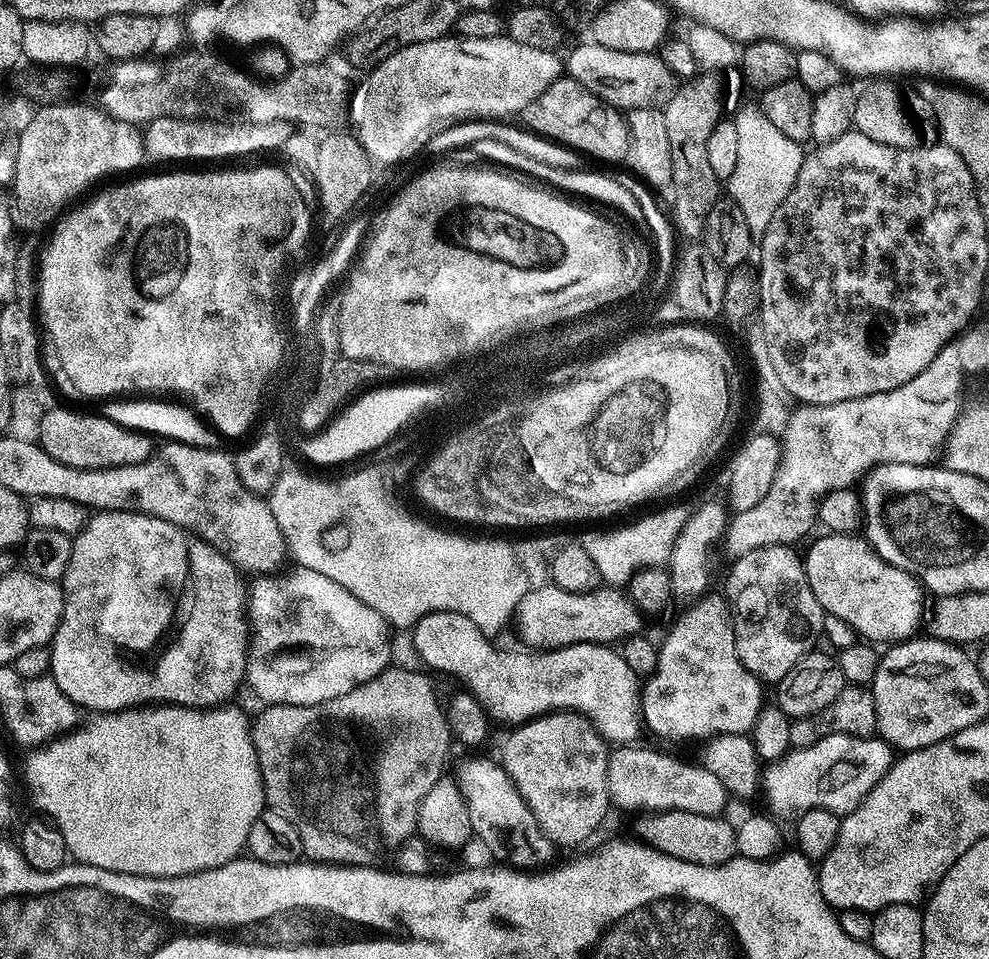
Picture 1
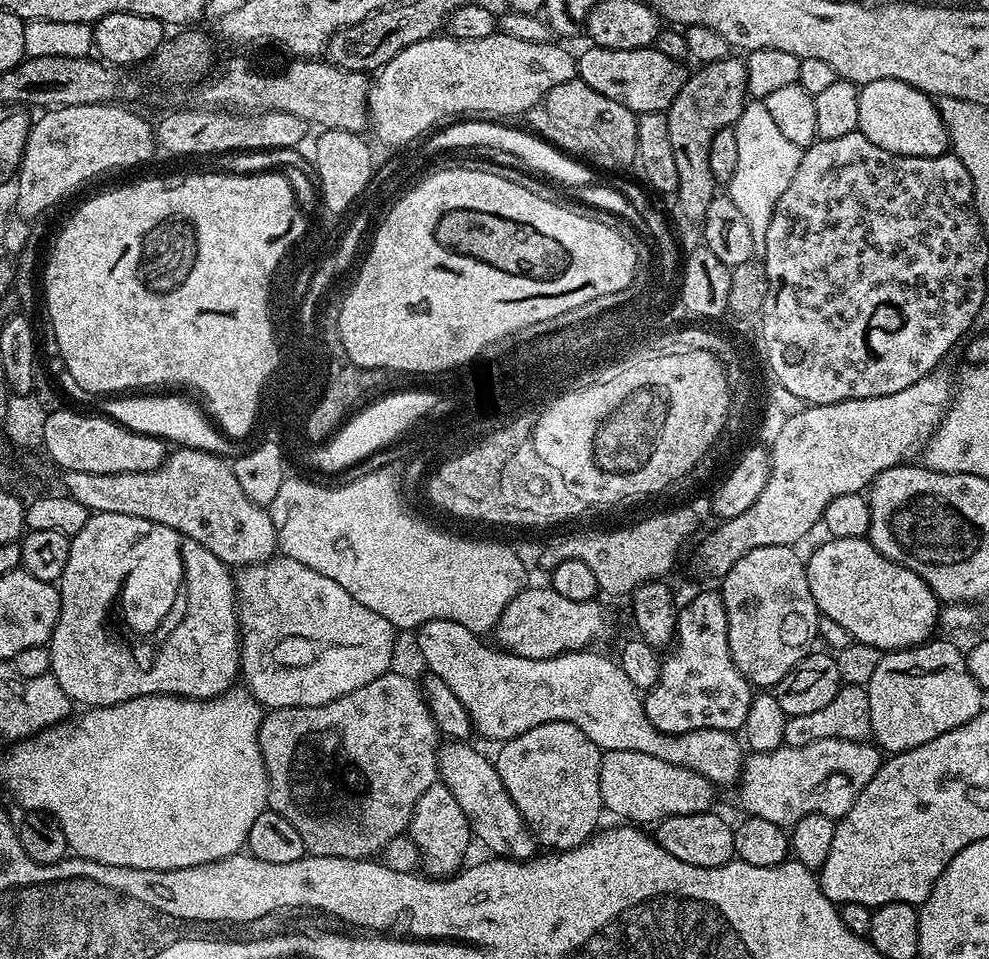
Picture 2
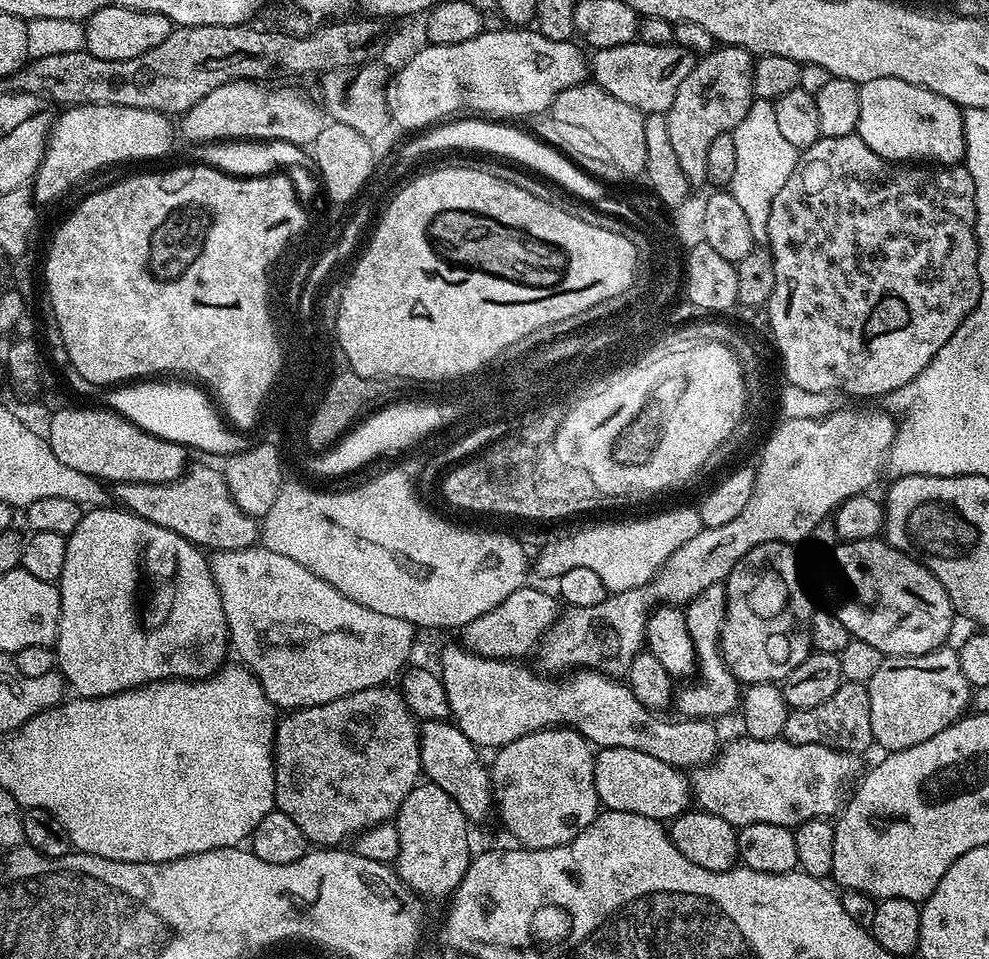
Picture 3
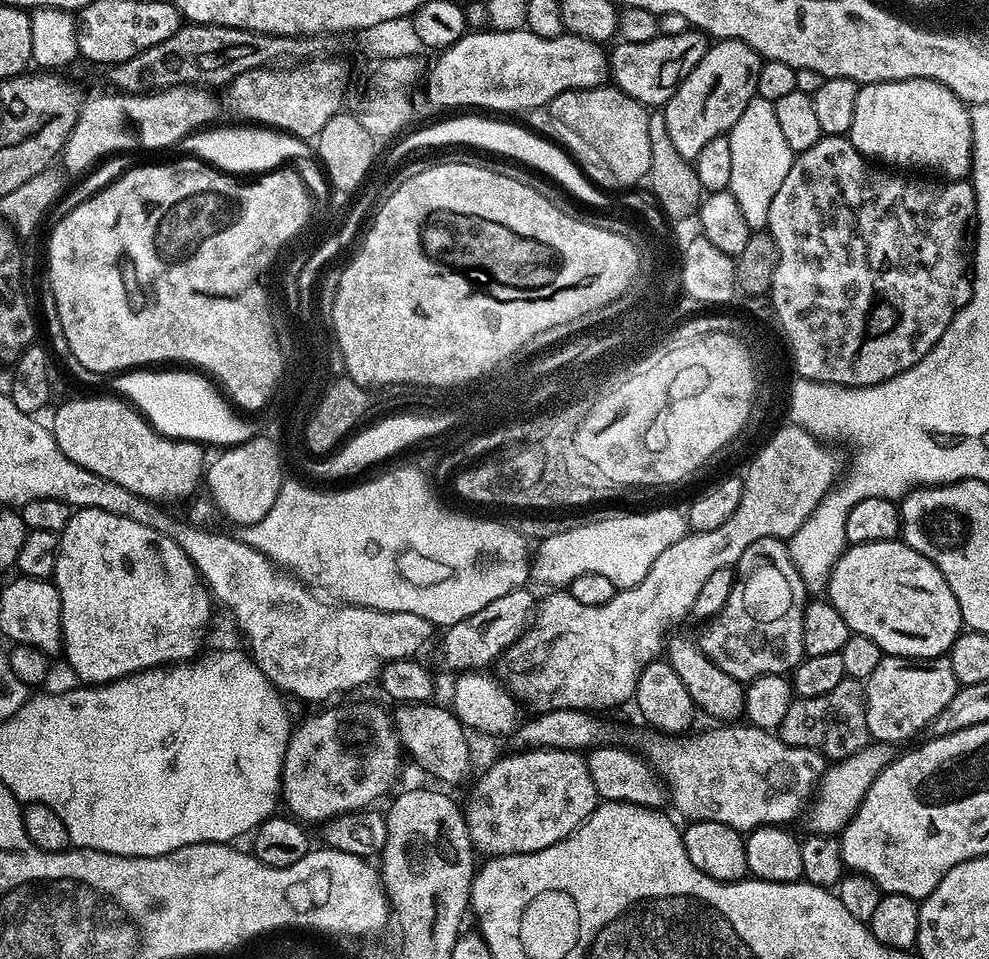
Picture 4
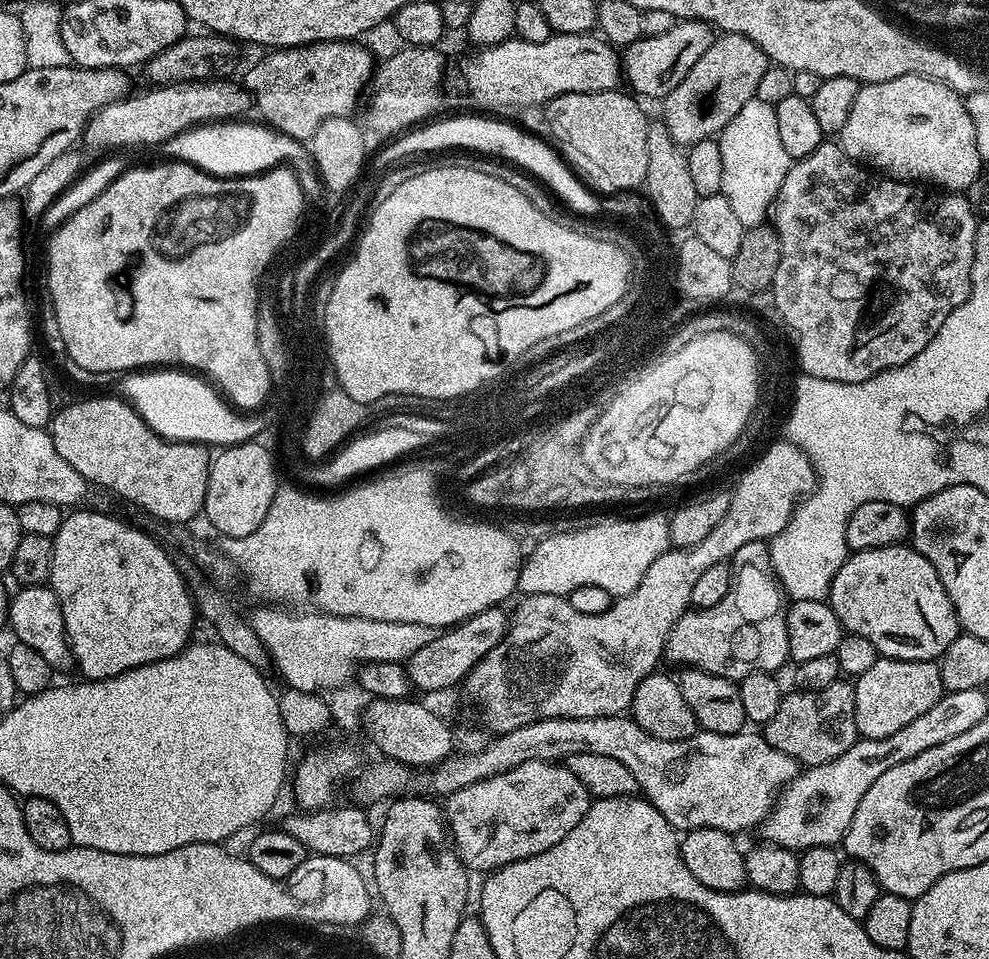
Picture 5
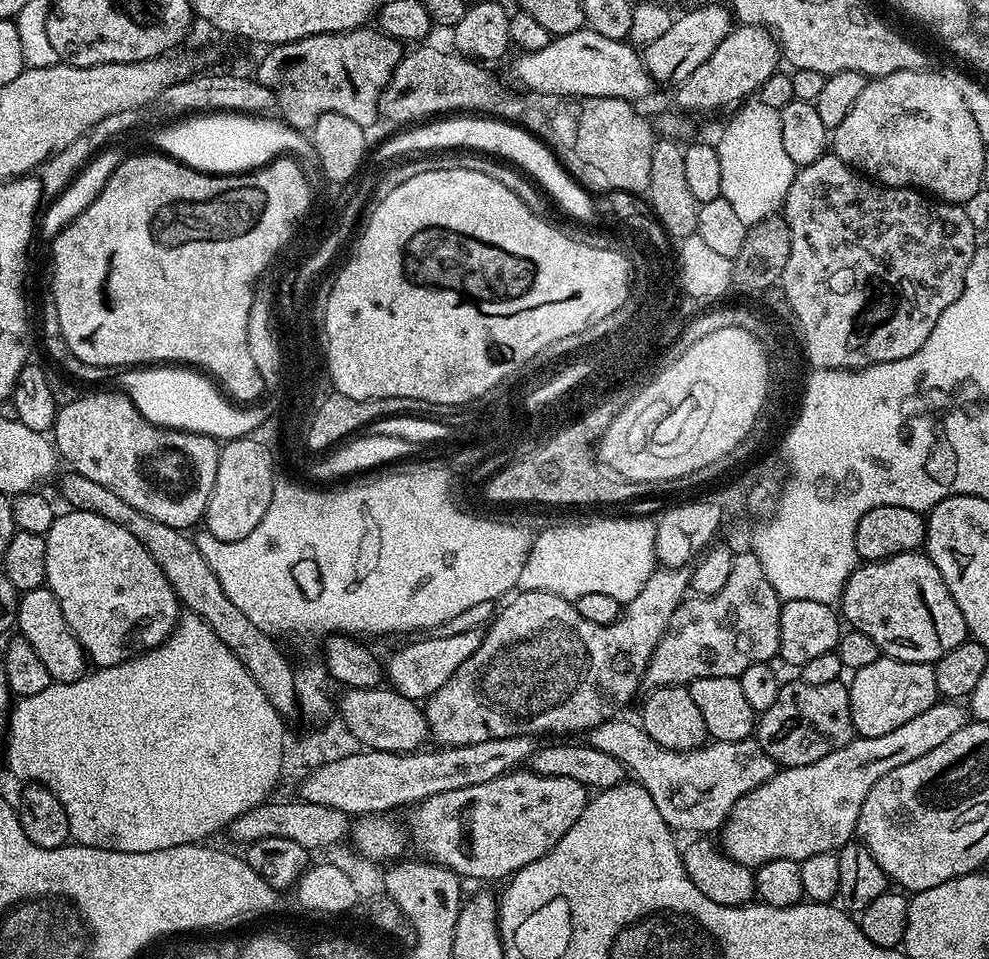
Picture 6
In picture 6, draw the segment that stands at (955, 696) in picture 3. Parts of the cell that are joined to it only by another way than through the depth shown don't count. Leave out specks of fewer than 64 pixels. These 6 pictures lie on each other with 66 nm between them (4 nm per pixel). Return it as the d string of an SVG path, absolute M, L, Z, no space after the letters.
M881 655L879 660L870 662L870 666L855 669L851 676L848 684L850 718L857 737L885 735L928 710L938 700L931 664L906 662Z

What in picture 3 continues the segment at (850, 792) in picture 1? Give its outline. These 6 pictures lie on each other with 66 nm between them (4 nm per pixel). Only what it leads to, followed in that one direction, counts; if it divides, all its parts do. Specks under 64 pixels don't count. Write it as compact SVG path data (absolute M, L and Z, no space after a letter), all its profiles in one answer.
M746 734L741 735L741 740L732 740L727 744L728 741L719 749L711 763L697 767L691 773L690 787L697 809L718 814L718 818L726 818L726 822L737 829L754 822L774 822L774 826L795 829L796 825L804 824L807 820L835 817L841 811L846 793L853 787L861 771L860 764L856 761L859 759L853 753L840 752L830 746L791 744L783 738L759 740Z

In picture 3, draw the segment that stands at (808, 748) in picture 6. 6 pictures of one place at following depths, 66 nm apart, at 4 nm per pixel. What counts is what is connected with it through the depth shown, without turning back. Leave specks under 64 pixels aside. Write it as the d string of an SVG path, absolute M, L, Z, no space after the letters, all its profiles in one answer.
M844 682L838 690L834 690L830 698L826 698L826 702L789 711L782 736L791 744L817 744L836 748L840 752L861 754L874 744L870 730L870 698L867 687Z

